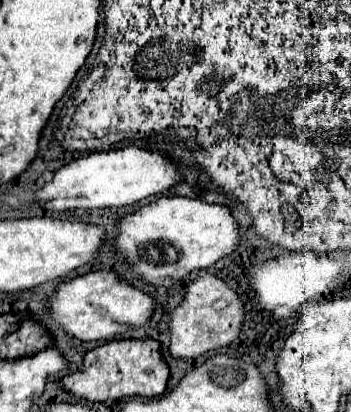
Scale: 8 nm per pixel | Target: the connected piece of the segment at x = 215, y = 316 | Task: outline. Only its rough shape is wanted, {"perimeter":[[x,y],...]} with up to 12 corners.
{"perimeter":[[220,278],[186,286],[168,314],[170,354],[228,346],[242,302]]}

